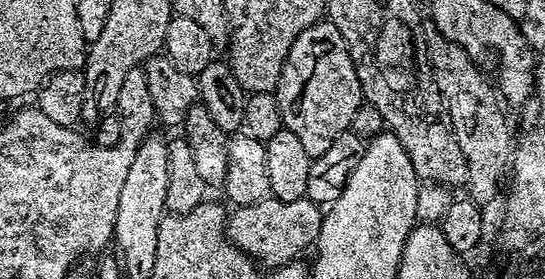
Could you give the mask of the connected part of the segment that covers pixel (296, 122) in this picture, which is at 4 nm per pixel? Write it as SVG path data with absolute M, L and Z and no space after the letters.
M316 23L295 37L291 51L287 53L287 61L283 61L275 94L282 128L299 137L310 157L327 153L331 141L352 128L363 96L349 47L333 23Z

